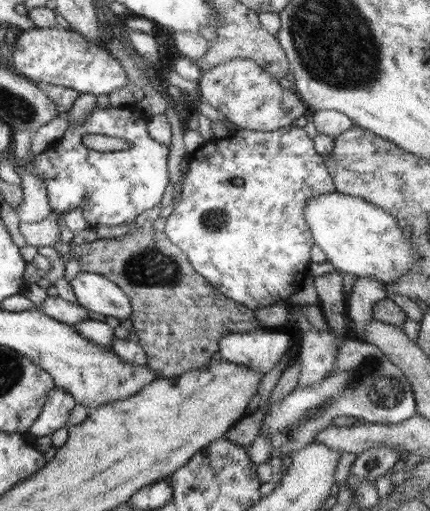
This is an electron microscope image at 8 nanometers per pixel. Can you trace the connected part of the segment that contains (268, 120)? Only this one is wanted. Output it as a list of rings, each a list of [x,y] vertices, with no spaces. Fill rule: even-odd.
[[[232,59],[202,72],[199,97],[236,125],[236,128],[271,131],[289,127],[307,109],[293,89],[284,88],[252,59]]]

